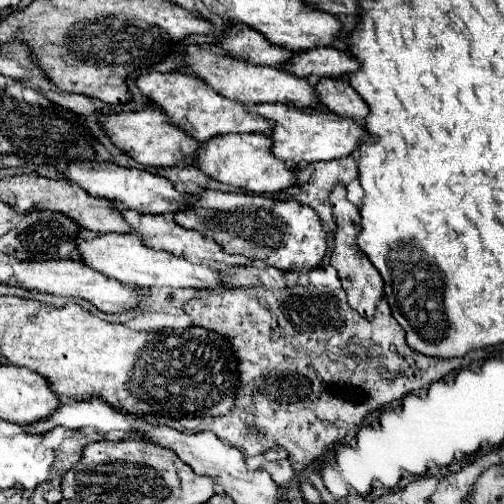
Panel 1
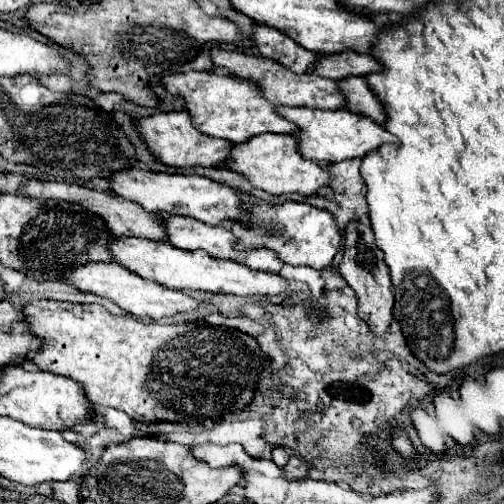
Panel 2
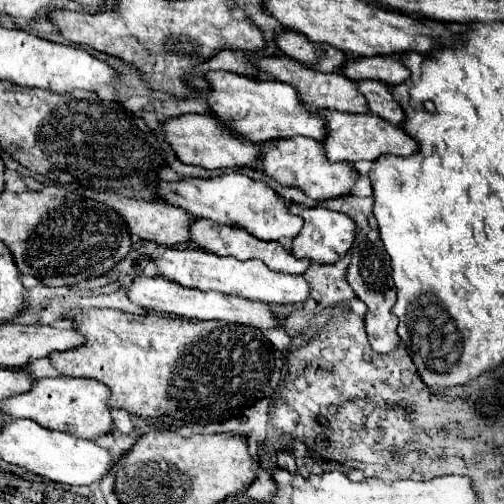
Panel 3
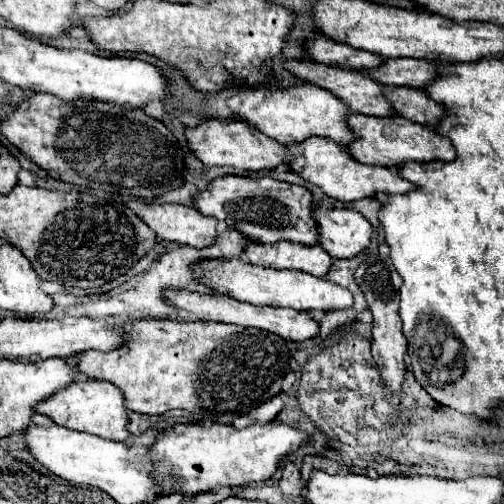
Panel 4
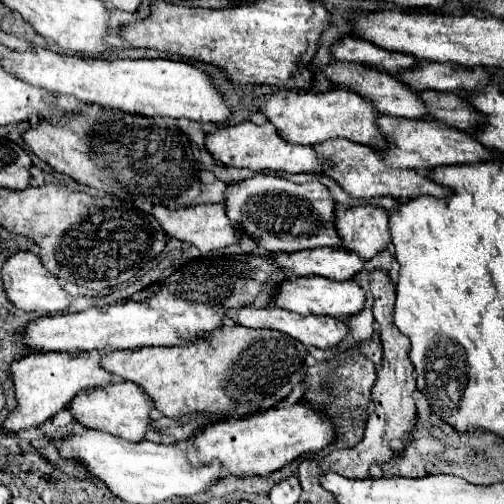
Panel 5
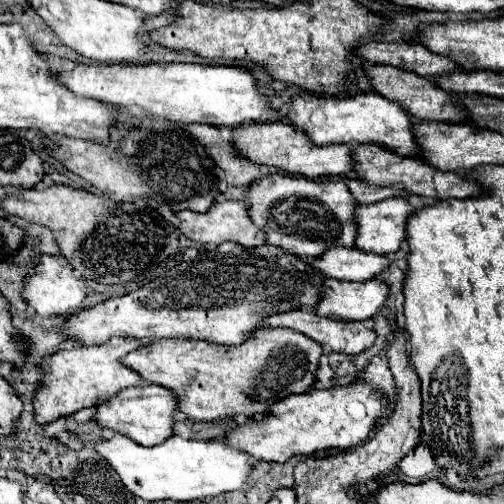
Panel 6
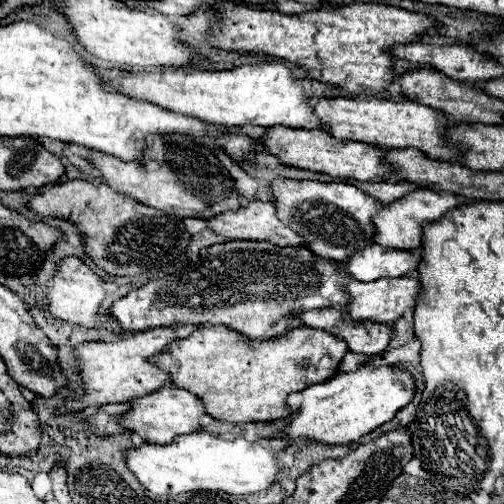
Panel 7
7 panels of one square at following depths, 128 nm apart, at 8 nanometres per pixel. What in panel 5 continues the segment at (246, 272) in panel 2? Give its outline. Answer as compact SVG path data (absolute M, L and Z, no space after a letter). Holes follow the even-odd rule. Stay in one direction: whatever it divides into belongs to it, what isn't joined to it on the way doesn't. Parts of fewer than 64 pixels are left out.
M300 276L300 278L288 278L284 284L280 284L280 292L276 292L276 300L272 300L278 308L308 316L308 314L318 314L318 316L332 316L332 318L342 318L346 320L352 314L358 314L364 308L364 292L354 280L346 282L336 282L328 280L322 276Z

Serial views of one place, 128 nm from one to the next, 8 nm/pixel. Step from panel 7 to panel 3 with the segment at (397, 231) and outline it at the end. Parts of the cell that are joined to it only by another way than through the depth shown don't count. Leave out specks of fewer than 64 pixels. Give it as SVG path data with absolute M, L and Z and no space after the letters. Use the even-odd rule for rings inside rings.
M292 204L290 206L292 214L304 216L304 226L300 230L300 236L296 236L296 240L290 242L292 254L300 260L308 260L310 264L334 264L336 260L344 258L344 254L350 250L352 242L354 242L354 222L340 212L316 206L316 208L306 208L302 204Z

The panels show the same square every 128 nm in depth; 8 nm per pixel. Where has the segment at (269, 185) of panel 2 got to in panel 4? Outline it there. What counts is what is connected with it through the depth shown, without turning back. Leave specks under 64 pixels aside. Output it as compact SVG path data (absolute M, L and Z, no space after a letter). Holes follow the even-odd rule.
M310 136L308 140L300 144L290 144L288 152L292 152L292 160L288 162L290 172L296 172L302 176L306 182L318 186L326 196L342 202L352 202L360 198L374 196L376 192L384 194L404 194L414 188L408 180L402 180L394 168L384 168L384 166L370 166L354 160L344 146L332 142L332 140L322 140L318 136Z

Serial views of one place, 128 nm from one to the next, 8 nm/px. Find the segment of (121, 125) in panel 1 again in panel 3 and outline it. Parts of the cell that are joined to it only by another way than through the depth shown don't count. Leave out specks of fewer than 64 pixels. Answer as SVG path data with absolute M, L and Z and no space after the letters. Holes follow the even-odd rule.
M182 114L176 118L166 118L162 122L162 130L176 158L184 164L194 164L202 168L244 168L254 166L260 154L258 144L252 144L250 140L232 134L210 114Z

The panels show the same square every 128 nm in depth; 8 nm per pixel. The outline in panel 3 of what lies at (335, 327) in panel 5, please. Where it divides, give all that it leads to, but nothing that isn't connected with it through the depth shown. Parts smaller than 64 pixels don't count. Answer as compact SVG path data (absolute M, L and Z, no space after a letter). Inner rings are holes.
M136 276L132 278L132 282L128 286L122 286L126 296L138 304L144 310L156 310L160 314L170 314L170 316L178 316L178 318L188 318L188 320L224 320L224 322L238 322L238 324L250 324L250 326L258 326L258 328L278 328L282 326L280 320L276 316L270 314L268 304L264 302L252 302L252 300L244 300L244 298L236 298L236 296L226 296L220 292L204 292L204 290L196 290L196 288L184 288L176 282L164 280L162 276Z

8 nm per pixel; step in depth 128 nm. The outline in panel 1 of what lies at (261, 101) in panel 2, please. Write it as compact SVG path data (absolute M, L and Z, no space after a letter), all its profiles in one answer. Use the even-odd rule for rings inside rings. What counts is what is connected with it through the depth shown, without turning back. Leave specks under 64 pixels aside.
M188 72L140 74L136 78L136 86L152 104L160 106L160 110L166 114L170 124L178 126L180 130L184 130L186 134L196 138L198 142L204 142L218 134L230 134L230 132L238 132L238 134L262 132L264 134L264 132L270 132L270 128L274 126L270 120L266 120L258 114L250 114L244 104L220 96L208 84L202 84L200 78L196 78Z

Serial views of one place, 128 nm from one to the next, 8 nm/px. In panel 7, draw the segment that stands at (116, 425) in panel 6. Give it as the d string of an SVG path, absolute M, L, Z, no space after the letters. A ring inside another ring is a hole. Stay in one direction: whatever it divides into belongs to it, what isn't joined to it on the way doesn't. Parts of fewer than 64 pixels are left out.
M162 386L156 392L150 392L148 396L140 396L128 404L130 408L128 412L122 414L120 426L152 444L170 444L174 436L200 430L200 418L206 416L200 398L174 386Z

